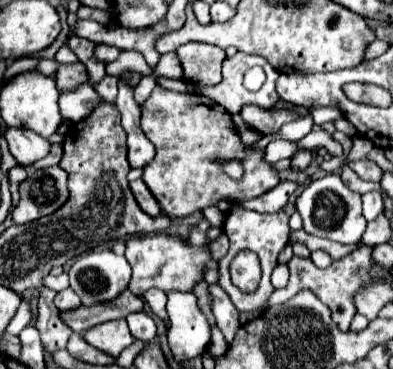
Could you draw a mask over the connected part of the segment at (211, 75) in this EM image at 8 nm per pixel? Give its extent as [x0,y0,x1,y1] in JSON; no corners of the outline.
[177,42,226,86]

